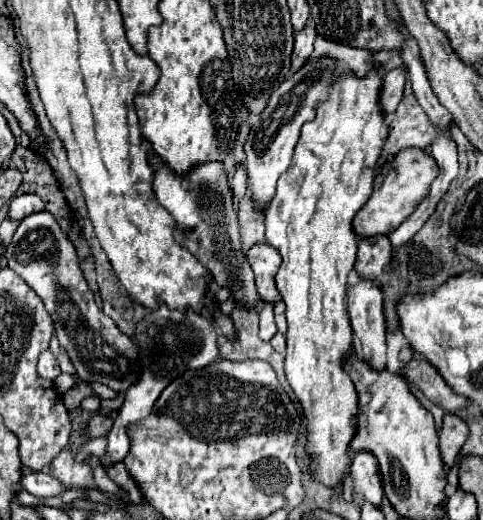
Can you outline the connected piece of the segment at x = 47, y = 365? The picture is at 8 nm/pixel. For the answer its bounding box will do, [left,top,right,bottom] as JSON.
[37,351,61,381]

